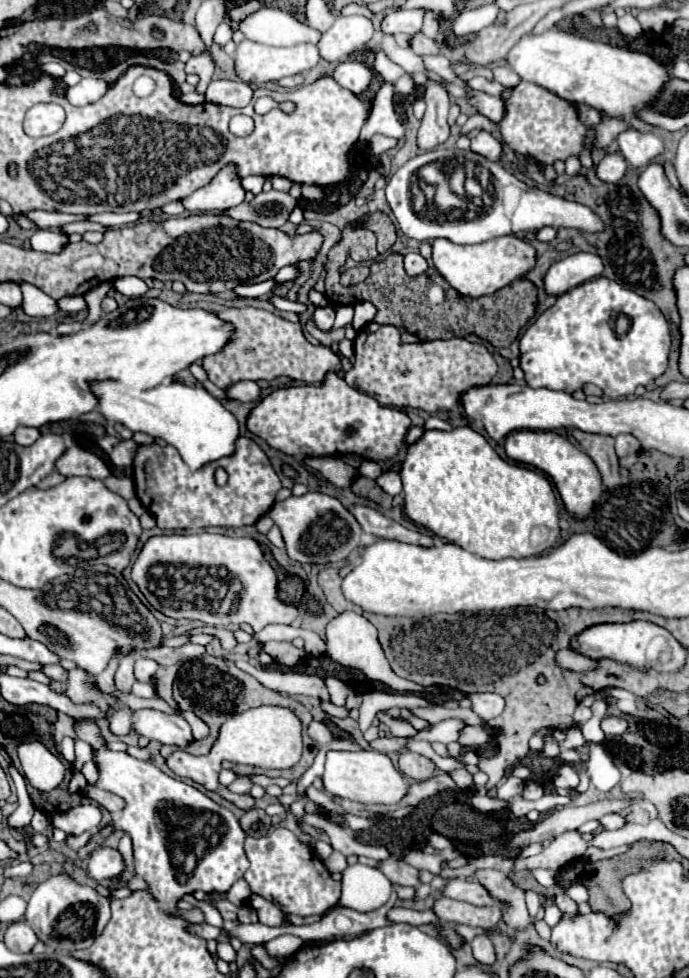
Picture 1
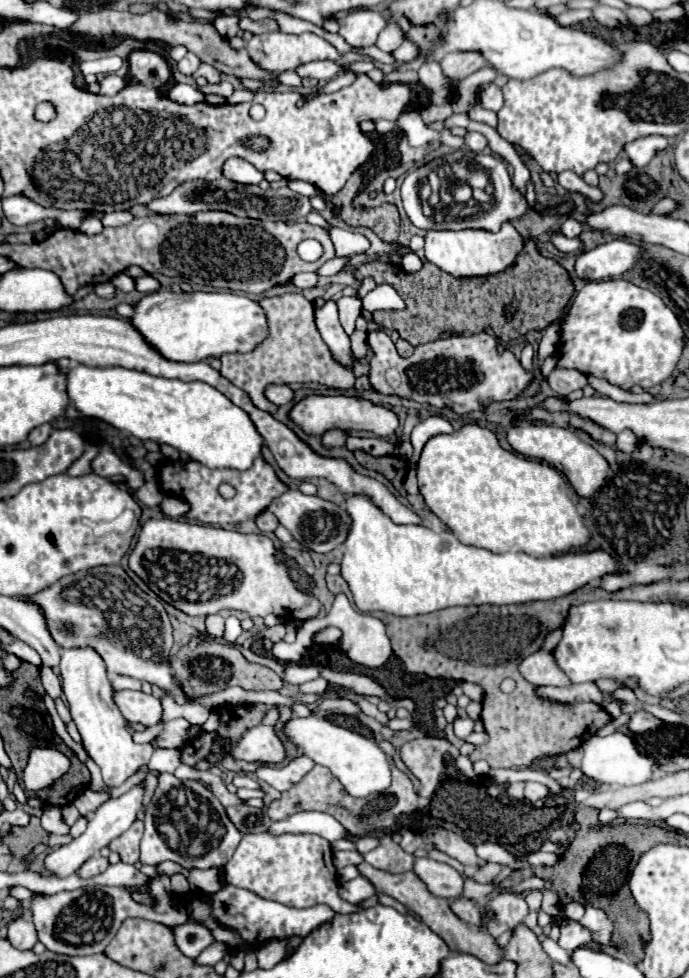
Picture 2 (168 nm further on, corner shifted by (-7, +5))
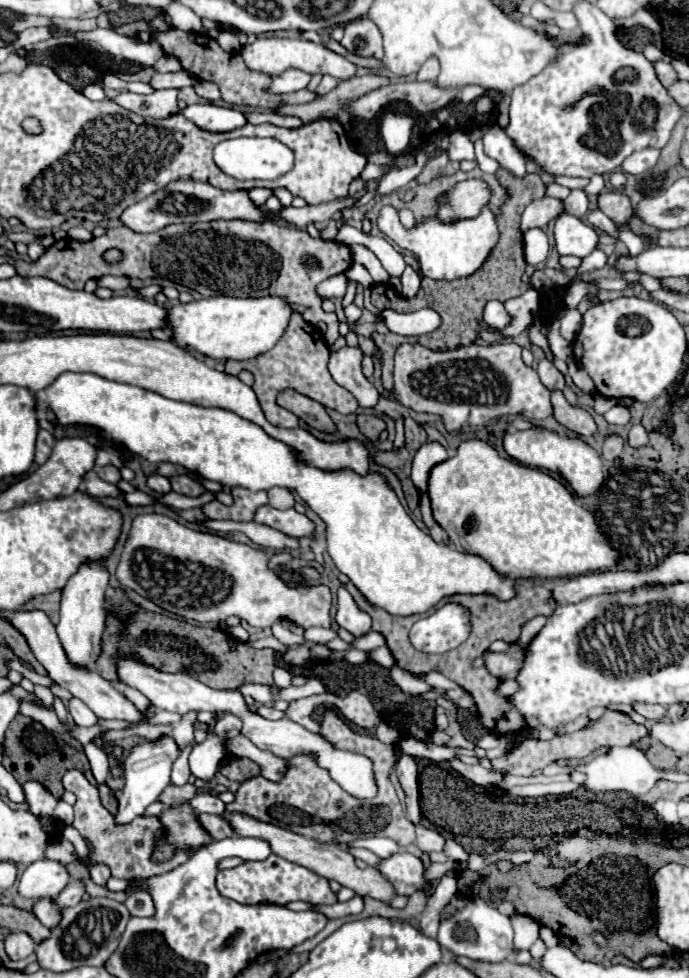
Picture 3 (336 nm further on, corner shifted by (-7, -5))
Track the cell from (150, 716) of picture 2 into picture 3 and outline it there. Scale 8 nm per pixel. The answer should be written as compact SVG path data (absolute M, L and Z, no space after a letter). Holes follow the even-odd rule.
M26 610L26 612L2 612L2 616L8 618L8 620L16 626L16 630L20 630L20 632L26 636L30 648L34 650L36 660L38 660L44 668L48 668L50 678L54 678L54 682L56 682L58 686L66 688L74 698L82 700L98 718L116 718L116 720L128 720L128 722L136 722L136 720L140 718L140 714L138 714L138 710L134 708L134 704L132 704L124 694L120 694L120 692L112 686L112 682L104 680L104 678L102 678L96 670L92 670L92 668L84 668L84 666L76 666L76 664L70 664L70 662L68 662L66 652L64 652L62 644L60 644L60 640L58 640L56 628L54 628L54 624L50 622L50 618L48 618L44 612L40 612L40 610L32 610L32 612L28 612L28 610Z

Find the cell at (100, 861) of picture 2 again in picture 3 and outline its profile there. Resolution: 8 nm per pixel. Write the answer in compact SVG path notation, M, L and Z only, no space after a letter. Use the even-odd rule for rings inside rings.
M70 880L68 886L54 898L54 902L64 910L64 908L70 908L70 906L76 906L84 896L84 884L78 882L78 880Z

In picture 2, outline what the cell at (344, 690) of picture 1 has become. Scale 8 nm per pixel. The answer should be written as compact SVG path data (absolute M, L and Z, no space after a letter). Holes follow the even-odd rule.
M286 664L286 676L284 680L290 684L304 684L312 680L312 672L320 672L320 666L296 666L296 664Z

